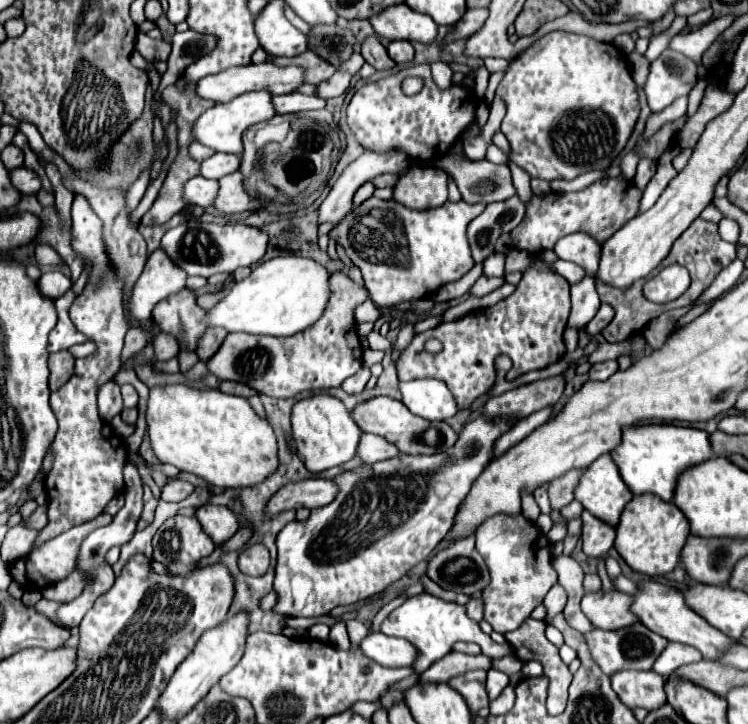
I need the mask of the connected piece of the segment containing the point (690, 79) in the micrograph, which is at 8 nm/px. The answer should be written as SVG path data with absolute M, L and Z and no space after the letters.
M664 50L658 60L650 64L644 84L648 106L652 112L664 110L678 96L684 96L696 84L696 66L682 54Z

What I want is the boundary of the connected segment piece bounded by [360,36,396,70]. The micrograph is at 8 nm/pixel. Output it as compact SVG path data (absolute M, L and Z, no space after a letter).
M368 36L364 38L362 46L360 46L360 54L364 56L364 60L368 64L372 64L376 70L388 70L392 66L396 66L390 56L386 54L386 48L380 44L378 36Z

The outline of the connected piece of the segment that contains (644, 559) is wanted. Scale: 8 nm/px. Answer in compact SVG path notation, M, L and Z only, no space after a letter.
M634 496L616 526L614 548L632 570L646 576L664 576L678 566L688 536L690 524L676 504L668 504L658 496Z

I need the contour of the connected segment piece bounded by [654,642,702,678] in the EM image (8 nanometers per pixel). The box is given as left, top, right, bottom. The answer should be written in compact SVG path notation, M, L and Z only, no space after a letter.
M668 642L668 646L662 650L662 654L656 658L654 662L654 670L658 674L662 674L664 678L668 678L676 668L684 666L684 664L692 664L692 662L700 662L702 656L700 652L696 652L690 646L678 644L678 642Z

